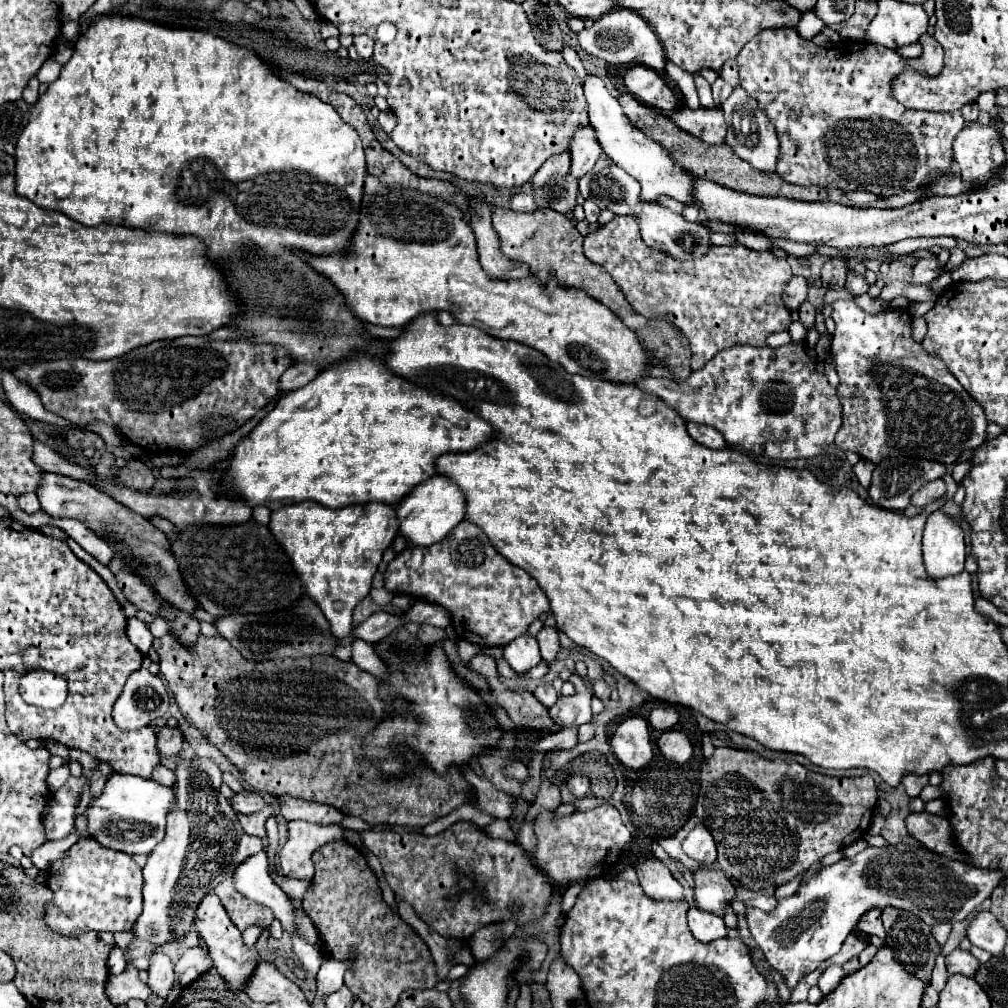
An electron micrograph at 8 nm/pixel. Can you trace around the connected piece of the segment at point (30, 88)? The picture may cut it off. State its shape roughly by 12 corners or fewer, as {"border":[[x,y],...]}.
{"border":[[32,77],[24,89],[22,99],[28,105],[38,99],[38,77]]}

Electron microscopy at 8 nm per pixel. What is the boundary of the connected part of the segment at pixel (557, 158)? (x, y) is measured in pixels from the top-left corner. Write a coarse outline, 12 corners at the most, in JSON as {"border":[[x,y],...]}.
{"border":[[570,153],[550,157],[532,177],[536,187],[544,187],[550,177],[566,175]]}

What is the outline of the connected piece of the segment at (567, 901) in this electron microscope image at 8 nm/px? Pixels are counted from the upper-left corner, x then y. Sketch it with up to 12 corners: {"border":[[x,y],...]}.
{"border":[[589,881],[574,883],[563,893],[562,910],[574,906],[577,895]]}

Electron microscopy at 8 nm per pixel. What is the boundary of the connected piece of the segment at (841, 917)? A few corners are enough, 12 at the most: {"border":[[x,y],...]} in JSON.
{"border":[[916,845],[822,867],[752,937],[794,989],[868,909],[964,921],[1004,877]]}

